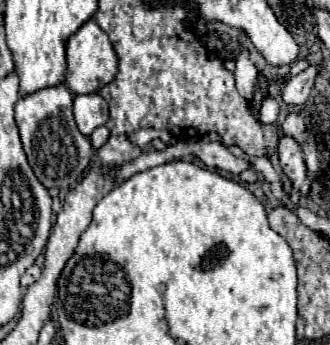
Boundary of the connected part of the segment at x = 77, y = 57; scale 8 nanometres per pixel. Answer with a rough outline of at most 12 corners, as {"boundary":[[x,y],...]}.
{"boundary":[[88,20],[66,44],[66,86],[98,92],[116,78],[116,50]]}

